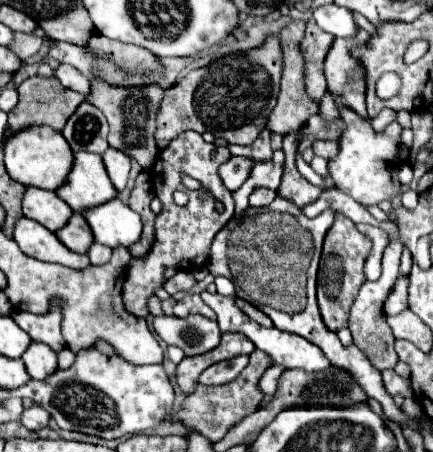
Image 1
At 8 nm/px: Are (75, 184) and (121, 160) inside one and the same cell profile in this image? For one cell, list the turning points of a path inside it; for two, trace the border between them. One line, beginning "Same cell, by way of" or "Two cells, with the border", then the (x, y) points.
Two cells, with the border (102, 155), (102, 159), (105, 163), (105, 168), (107, 169), (109, 178), (111, 179), (113, 186), (115, 186), (115, 188), (117, 188), (118, 191)

